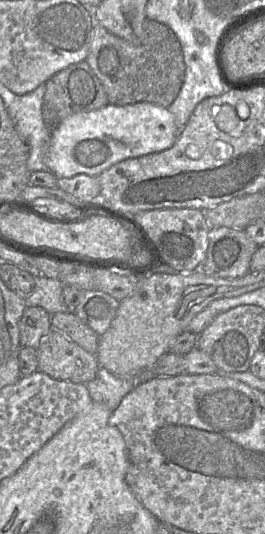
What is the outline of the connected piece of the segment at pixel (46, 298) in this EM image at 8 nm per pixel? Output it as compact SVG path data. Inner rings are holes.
M47 276L35 278L35 288L26 297L26 307L35 306L44 308L50 315L68 312L63 300L63 284L58 278L53 279Z

